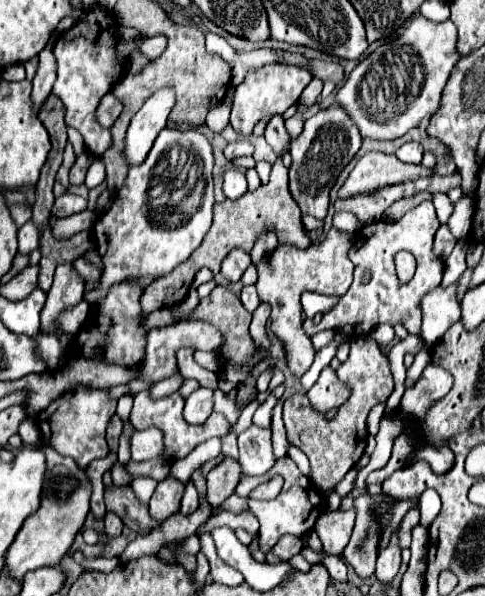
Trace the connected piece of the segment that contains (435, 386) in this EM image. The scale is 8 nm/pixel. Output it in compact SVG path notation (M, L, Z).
M425 367L419 381L409 387L401 399L401 411L409 417L419 419L435 399L441 399L449 393L453 377L441 367Z

